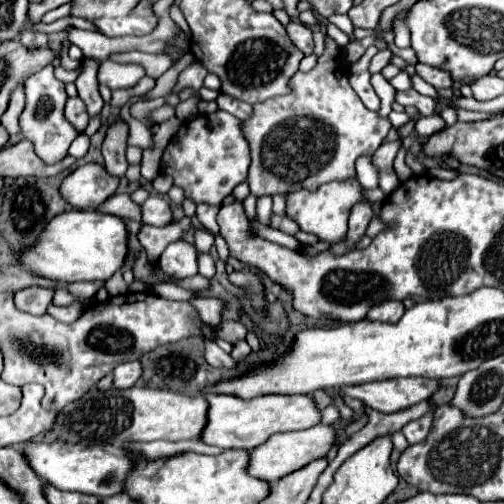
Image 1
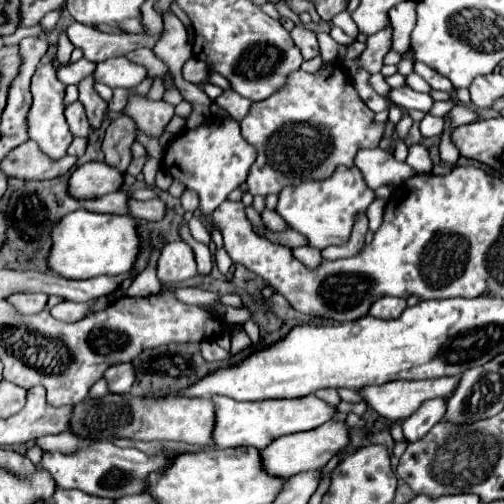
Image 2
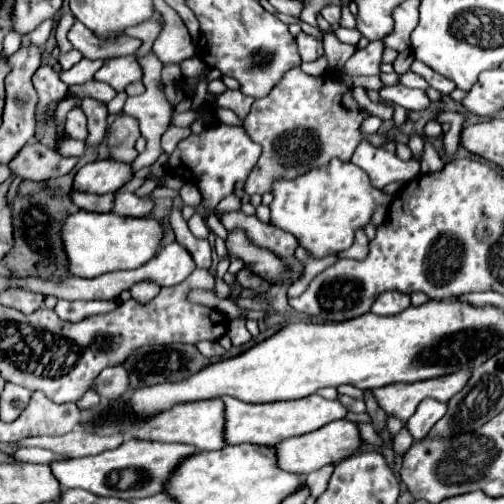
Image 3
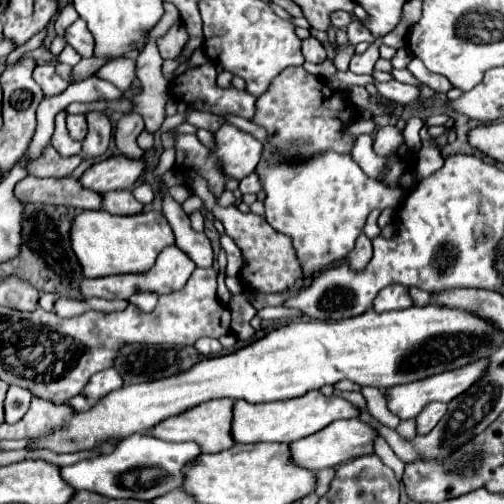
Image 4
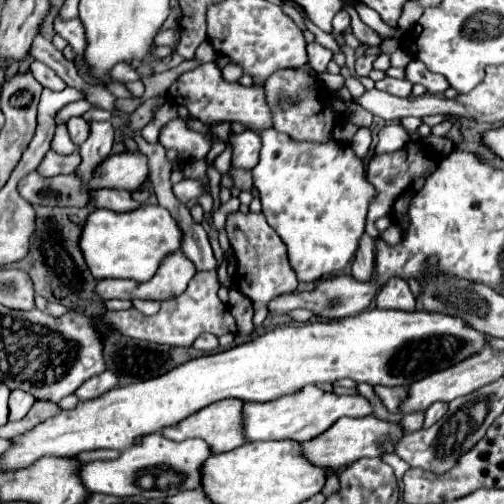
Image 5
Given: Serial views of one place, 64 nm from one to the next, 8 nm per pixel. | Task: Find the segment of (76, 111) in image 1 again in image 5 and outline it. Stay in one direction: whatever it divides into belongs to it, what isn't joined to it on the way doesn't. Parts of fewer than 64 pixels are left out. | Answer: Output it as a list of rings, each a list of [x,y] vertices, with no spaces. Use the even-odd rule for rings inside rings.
[[[72,118],[72,120],[68,120],[68,132],[70,132],[72,142],[76,146],[80,146],[90,136],[90,126],[84,118]]]

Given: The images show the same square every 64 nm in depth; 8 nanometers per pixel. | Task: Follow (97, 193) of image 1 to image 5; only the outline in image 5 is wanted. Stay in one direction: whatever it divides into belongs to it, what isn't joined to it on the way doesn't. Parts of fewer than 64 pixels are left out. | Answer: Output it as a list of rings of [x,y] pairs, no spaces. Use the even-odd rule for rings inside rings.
[[[122,152],[110,156],[104,166],[96,170],[88,188],[122,188],[140,190],[148,178],[148,160],[140,152]]]

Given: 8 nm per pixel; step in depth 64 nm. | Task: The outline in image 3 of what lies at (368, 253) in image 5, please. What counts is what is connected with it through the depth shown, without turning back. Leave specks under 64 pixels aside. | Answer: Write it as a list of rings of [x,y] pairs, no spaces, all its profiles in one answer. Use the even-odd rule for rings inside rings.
[[[360,230],[356,232],[356,238],[354,238],[354,244],[352,248],[340,252],[340,258],[352,258],[352,260],[364,260],[368,256],[368,238],[366,234]]]

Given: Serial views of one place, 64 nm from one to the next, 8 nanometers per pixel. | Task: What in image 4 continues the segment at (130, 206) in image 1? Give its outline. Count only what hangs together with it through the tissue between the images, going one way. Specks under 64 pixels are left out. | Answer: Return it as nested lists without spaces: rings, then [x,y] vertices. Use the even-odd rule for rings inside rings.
[[[26,176],[16,184],[16,196],[22,202],[40,202],[54,206],[74,206],[82,210],[102,208],[100,194],[82,188],[78,178],[36,178]]]

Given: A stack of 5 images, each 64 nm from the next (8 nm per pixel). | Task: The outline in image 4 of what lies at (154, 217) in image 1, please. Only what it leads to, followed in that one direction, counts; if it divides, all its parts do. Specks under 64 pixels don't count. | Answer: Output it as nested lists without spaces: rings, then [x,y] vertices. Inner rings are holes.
[[[112,190],[102,194],[102,208],[110,214],[138,214],[144,210],[144,204],[140,204],[130,190]]]

